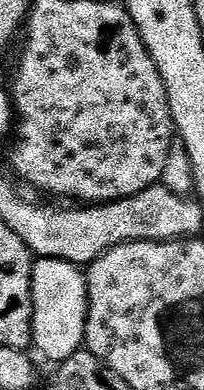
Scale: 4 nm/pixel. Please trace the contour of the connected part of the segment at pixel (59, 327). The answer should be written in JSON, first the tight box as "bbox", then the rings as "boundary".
{"bbox":[31,258,87,364],"boundary":[[[39,258],[31,267],[33,324],[31,340],[49,361],[61,364],[84,349],[87,337],[87,276],[74,262]]]}

